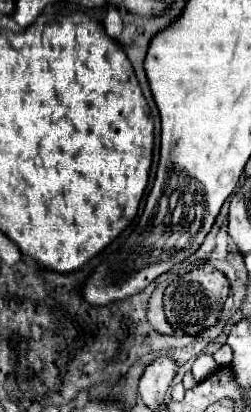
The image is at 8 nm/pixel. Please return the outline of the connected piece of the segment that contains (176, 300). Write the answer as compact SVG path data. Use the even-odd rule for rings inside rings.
M200 263L190 273L178 275L166 287L164 309L166 309L166 313L182 313L178 317L180 323L208 323L208 327L212 327L220 317L220 311L224 307L224 301L226 301L228 293L230 293L230 285L228 285L226 275L210 263Z

